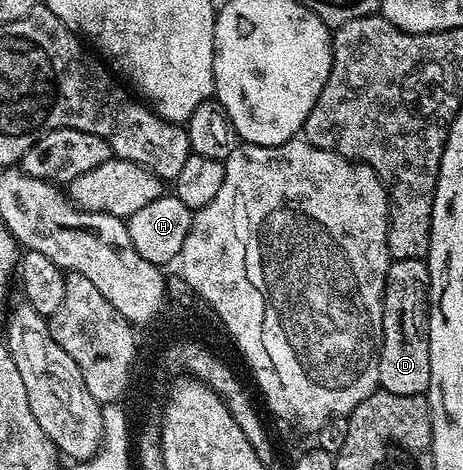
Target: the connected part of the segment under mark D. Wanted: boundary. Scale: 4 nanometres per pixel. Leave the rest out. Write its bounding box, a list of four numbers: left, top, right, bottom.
[379,259,430,395]

